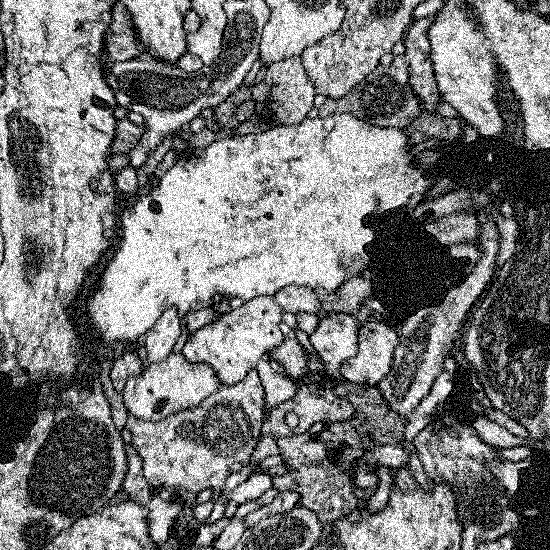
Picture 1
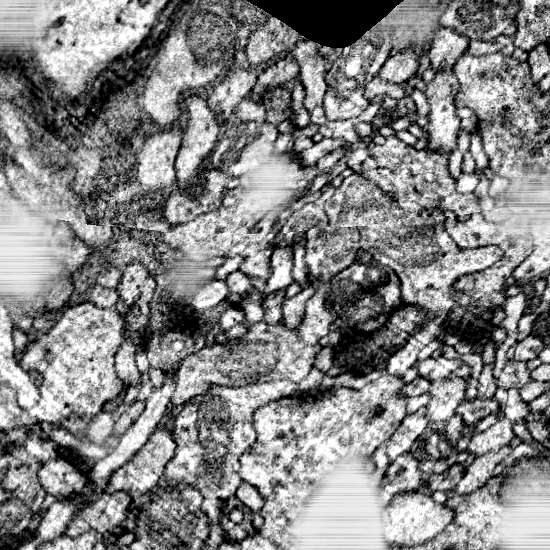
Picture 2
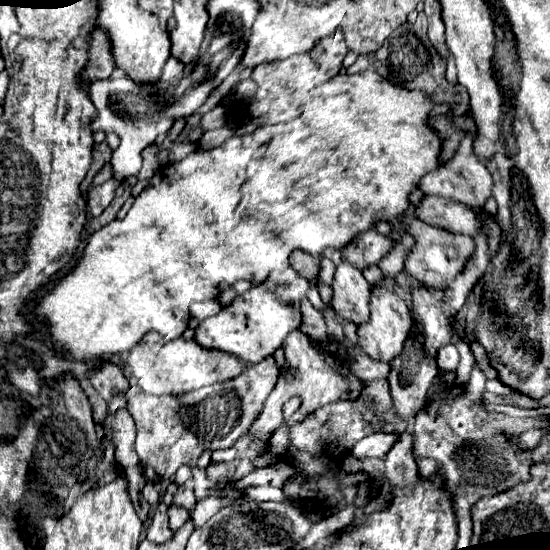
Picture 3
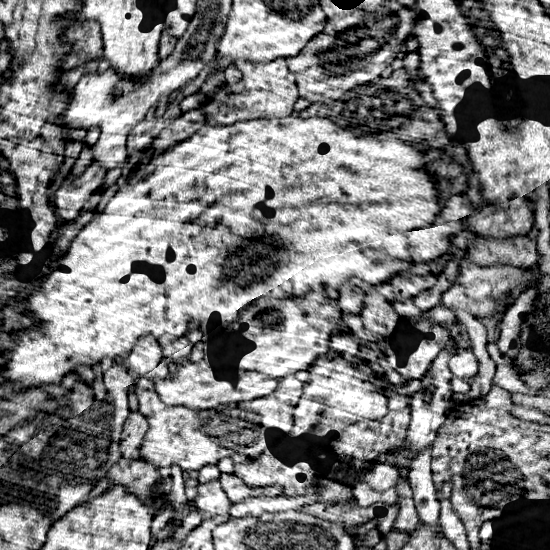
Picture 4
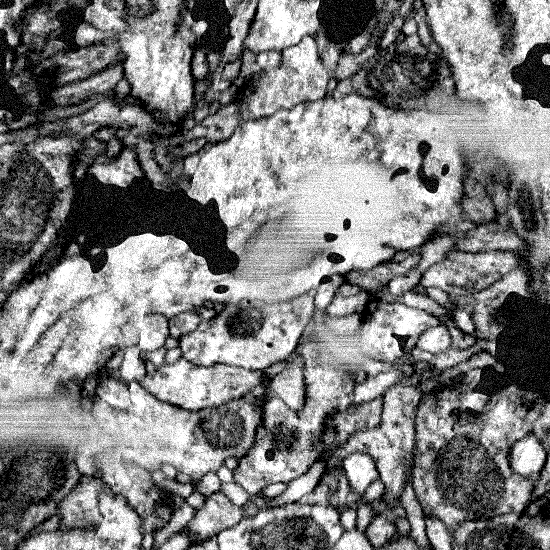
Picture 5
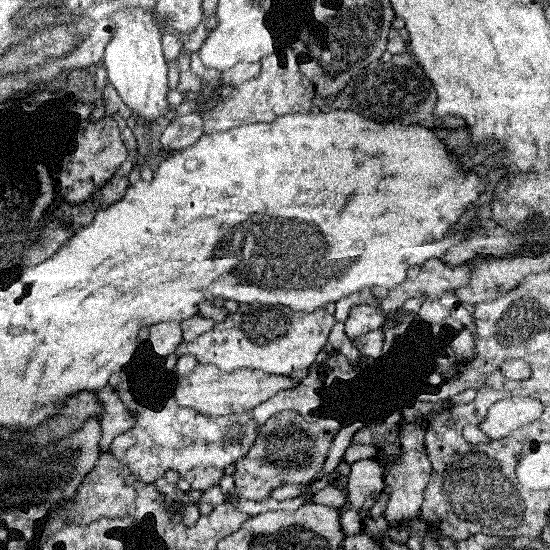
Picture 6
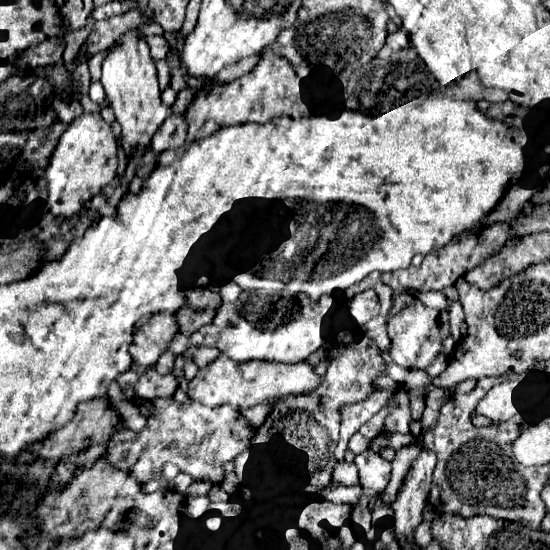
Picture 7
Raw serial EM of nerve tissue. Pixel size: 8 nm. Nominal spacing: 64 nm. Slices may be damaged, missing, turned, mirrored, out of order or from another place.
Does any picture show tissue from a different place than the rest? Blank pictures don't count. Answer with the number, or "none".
2

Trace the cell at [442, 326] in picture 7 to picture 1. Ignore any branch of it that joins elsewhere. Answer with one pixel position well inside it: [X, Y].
[378, 340]

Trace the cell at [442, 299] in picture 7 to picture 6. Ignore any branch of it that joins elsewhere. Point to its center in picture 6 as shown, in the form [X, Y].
[432, 311]

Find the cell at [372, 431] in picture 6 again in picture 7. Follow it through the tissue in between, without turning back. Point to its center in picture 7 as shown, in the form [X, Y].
[395, 416]

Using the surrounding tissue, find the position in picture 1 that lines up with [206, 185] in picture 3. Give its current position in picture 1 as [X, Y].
[234, 170]

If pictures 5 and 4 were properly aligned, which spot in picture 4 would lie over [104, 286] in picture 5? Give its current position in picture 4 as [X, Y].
[98, 284]

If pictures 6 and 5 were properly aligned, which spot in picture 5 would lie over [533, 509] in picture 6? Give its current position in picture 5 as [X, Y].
[515, 494]

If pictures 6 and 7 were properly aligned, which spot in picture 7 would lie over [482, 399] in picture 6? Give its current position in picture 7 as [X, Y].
[483, 385]

